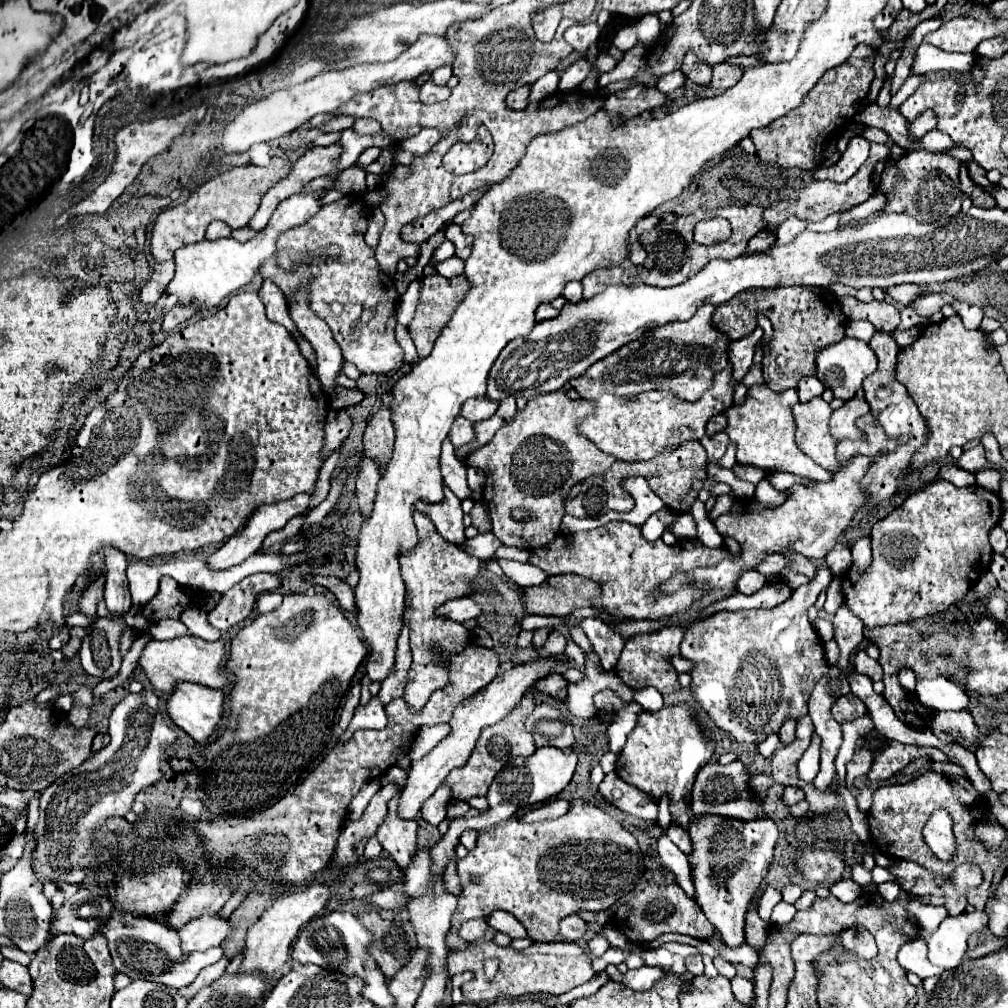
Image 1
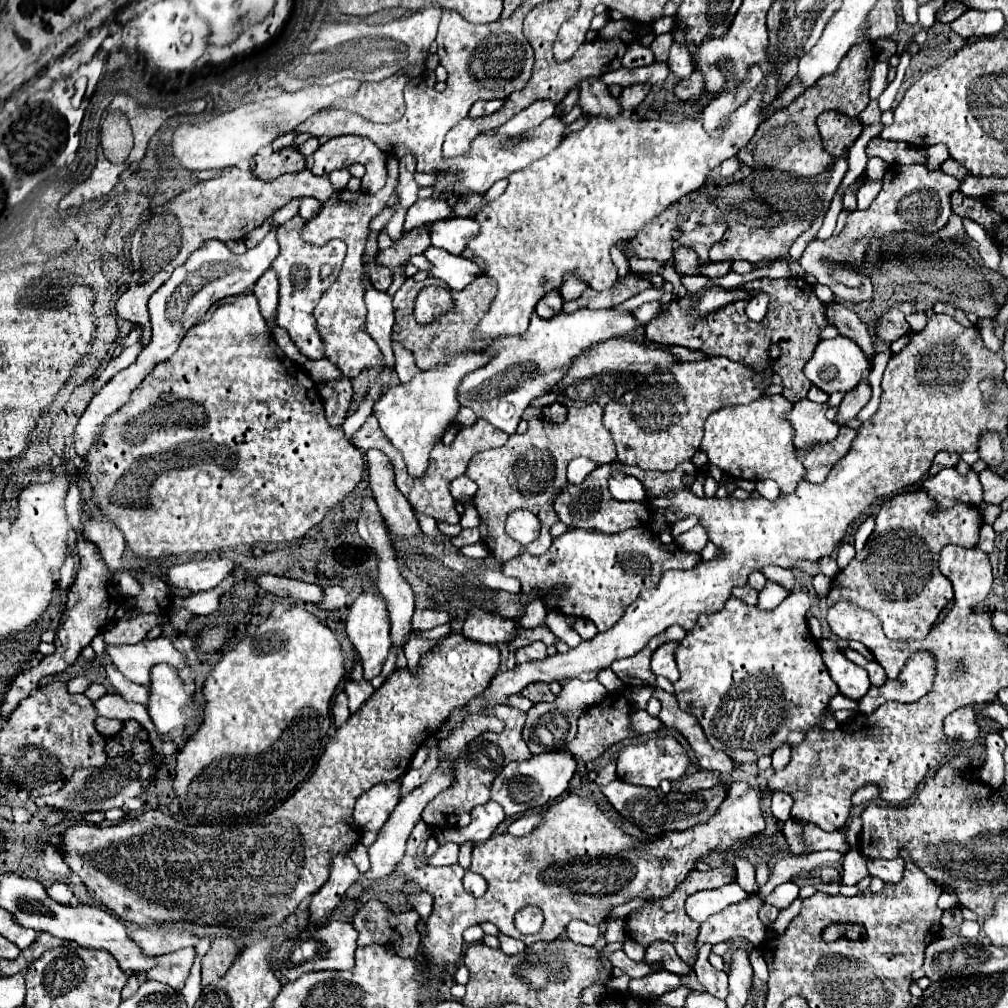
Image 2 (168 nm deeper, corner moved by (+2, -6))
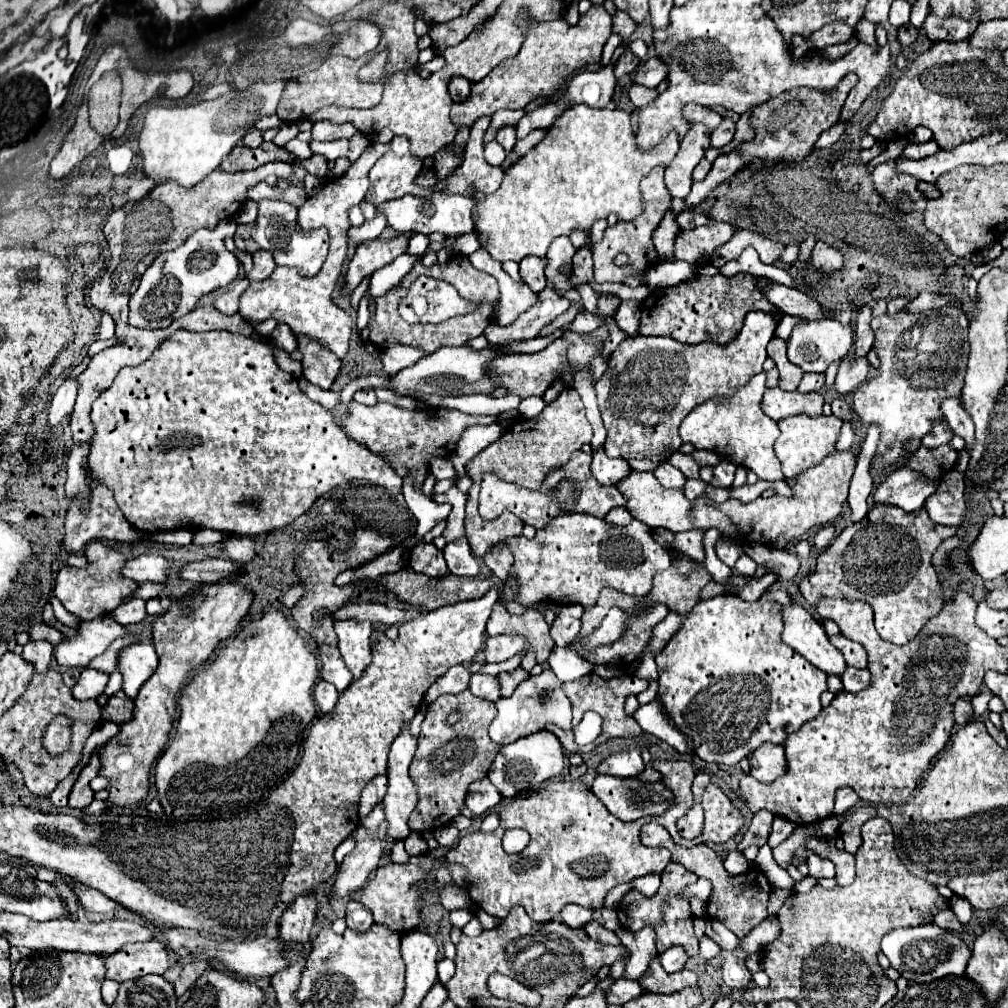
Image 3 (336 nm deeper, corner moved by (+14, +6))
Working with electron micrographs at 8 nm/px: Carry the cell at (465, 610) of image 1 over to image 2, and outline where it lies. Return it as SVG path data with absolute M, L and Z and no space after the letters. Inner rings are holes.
M424 609L424 611L414 611L414 619L412 619L412 627L418 631L418 629L432 629L436 625L444 625L452 619L450 613L446 611L430 611L430 609Z

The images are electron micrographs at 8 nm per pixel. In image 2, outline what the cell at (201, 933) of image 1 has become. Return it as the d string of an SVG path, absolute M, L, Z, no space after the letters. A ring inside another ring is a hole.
M186 947L186 949L174 951L174 953L166 953L166 955L158 955L156 965L150 971L144 971L140 977L154 979L154 981L160 981L160 983L166 983L166 985L178 989L184 985L184 981L190 975L194 955L196 955L194 947Z

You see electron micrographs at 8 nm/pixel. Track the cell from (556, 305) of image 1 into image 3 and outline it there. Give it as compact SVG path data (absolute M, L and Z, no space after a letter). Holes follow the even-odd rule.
M524 257L520 261L520 275L524 283L534 291L540 293L546 287L546 277L544 277L544 265L546 259L540 257Z

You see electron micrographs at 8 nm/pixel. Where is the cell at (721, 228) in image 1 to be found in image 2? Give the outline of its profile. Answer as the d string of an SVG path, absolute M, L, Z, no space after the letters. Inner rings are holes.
M788 219L784 223L780 223L778 227L770 227L770 229L752 229L752 227L746 227L746 225L740 225L740 223L730 223L728 229L724 231L724 237L714 243L710 247L710 261L750 261L750 263L758 263L766 257L782 257L788 253L790 245L796 241L796 237L806 231L810 227L810 221L808 219Z

